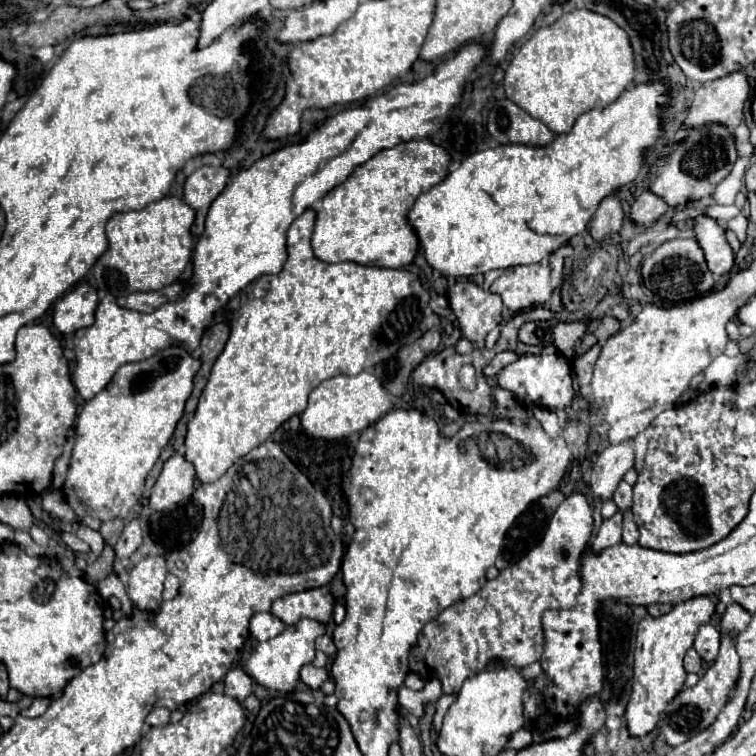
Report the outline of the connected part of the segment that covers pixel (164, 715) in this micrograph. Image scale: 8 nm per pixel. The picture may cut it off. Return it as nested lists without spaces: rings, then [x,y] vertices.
[[[155,707],[149,711],[147,719],[145,719],[145,725],[147,727],[153,727],[153,725],[167,725],[169,723],[169,709],[165,707]]]

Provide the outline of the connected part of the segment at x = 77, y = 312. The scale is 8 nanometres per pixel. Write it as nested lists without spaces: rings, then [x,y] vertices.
[[[81,283],[58,299],[52,311],[52,329],[56,334],[69,335],[93,325],[97,295],[91,285]]]

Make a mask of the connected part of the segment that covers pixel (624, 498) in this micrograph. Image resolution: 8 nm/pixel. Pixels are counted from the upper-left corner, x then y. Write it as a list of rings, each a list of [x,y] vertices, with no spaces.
[[[621,481],[619,485],[617,485],[617,489],[613,491],[613,501],[615,501],[615,505],[623,511],[623,509],[629,509],[631,507],[631,491],[633,491],[633,487],[629,485],[629,483],[625,483],[625,481]]]

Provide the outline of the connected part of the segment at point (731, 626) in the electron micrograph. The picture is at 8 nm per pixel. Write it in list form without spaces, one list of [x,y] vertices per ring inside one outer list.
[[[729,605],[721,619],[721,631],[735,637],[747,627],[747,623],[749,623],[749,613],[743,611],[739,605]]]

